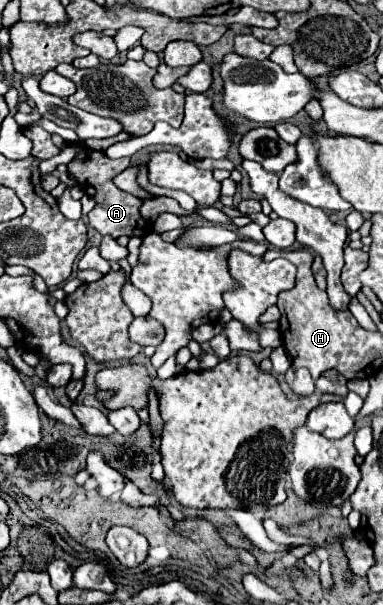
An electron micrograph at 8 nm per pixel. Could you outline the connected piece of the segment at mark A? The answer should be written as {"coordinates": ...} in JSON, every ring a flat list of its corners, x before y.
{"coordinates":[[75,144,75,146,77,146,77,158,69,164,69,172,75,176,75,182,83,190,87,190,87,194,91,194,95,200,95,208,89,212,89,226,93,226,99,234,115,234,115,238,149,234,153,230,153,224,149,220,145,220,139,212,139,208,143,204,141,198,127,194,113,184,113,178,129,166,129,158,111,160,111,158,103,156,103,152,93,152,83,144]]}

